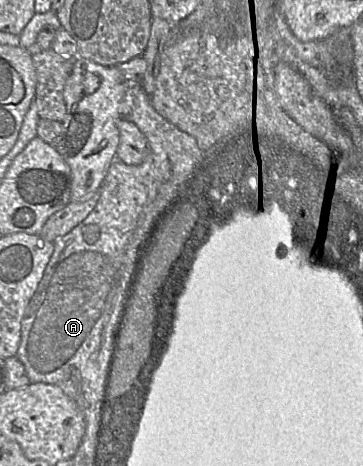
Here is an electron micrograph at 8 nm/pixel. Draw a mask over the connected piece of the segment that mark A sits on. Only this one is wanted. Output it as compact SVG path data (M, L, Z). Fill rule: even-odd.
M152 17L150 37L142 54L148 64L148 69L141 82L125 81L125 87L135 89L138 94L134 100L133 110L122 119L135 124L146 138L147 157L137 165L127 165L119 159L113 160L100 187L99 198L94 209L80 224L54 242L54 250L43 277L21 321L21 340L16 357L23 364L30 383L45 383L59 387L84 418L85 432L77 450L81 450L87 438L88 444L96 444L108 361L122 315L127 283L137 248L155 216L172 196L180 191L182 183L203 158L204 151L198 147L195 138L163 118L150 101L150 95L154 91L154 80L159 74L161 53L177 32L178 23Z

